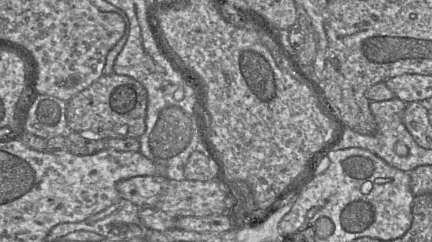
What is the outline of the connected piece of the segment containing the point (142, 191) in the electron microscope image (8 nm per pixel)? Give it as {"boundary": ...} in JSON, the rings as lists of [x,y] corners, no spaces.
{"boundary":[[[164,175],[137,176],[121,180],[116,189],[121,199],[139,208],[153,207],[153,202],[168,189],[169,179]]]}

